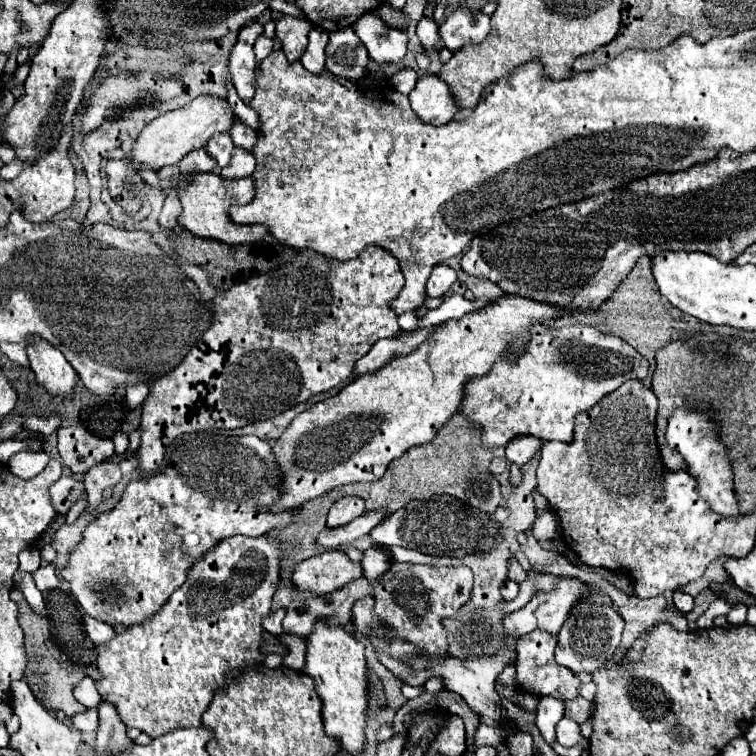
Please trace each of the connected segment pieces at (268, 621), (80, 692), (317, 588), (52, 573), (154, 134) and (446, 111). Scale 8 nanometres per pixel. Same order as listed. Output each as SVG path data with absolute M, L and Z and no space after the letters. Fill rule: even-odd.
M278 609L278 611L272 611L272 613L268 613L264 619L262 619L262 627L268 631L268 633L272 633L272 635L280 635L282 633L282 609Z
M84 677L80 681L80 685L74 687L74 697L88 709L96 709L102 703L102 697L96 689L96 681L90 679L90 677Z
M332 549L298 563L292 581L302 591L324 595L338 591L360 577L364 577L362 563L354 563L344 551Z
M52 563L46 565L46 567L40 567L34 573L34 581L36 581L36 585L38 585L40 591L52 591L52 589L60 587L60 579L58 579L56 567Z
M200 95L194 101L190 101L186 107L164 113L162 117L146 125L146 129L140 133L138 143L132 151L132 161L136 163L136 169L140 169L140 165L148 165L154 171L166 165L176 165L186 153L204 147L214 133L230 131L234 125L234 119L236 115L224 97Z
M428 73L418 79L410 93L410 105L422 121L432 125L444 125L458 113L450 87L436 73Z

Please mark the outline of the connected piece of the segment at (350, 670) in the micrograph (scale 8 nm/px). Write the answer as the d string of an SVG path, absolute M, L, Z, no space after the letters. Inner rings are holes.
M316 621L312 633L306 637L306 663L302 671L316 683L316 693L322 699L324 729L330 737L340 739L344 751L360 755L364 751L364 711L366 711L366 659L364 645L342 625L326 625Z

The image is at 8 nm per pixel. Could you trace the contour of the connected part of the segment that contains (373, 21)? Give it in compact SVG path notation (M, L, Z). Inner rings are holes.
M366 13L354 23L354 33L366 45L368 55L378 63L396 63L408 47L408 33L386 25L378 15Z

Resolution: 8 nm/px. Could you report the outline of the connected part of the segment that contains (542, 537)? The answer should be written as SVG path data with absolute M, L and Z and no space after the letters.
M548 509L544 513L540 513L532 525L532 535L534 539L540 543L540 541L546 541L546 539L556 539L560 535L560 519L558 515Z

